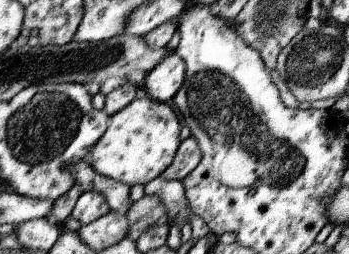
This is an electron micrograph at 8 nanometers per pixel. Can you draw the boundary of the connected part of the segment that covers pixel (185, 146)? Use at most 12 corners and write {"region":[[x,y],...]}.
{"region":[[193,136],[181,141],[161,175],[182,181],[202,160]]}

